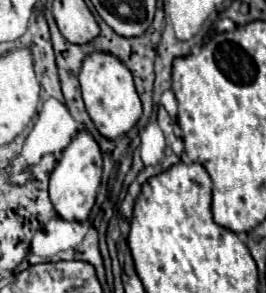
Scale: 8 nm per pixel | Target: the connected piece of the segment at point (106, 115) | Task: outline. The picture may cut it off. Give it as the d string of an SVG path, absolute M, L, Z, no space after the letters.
M104 53L88 55L88 59L82 63L80 87L82 87L86 111L102 137L114 141L126 135L138 123L142 115L142 103L140 97L136 95L132 73L124 67L124 63L120 63L120 59L112 59L112 55L104 55Z

